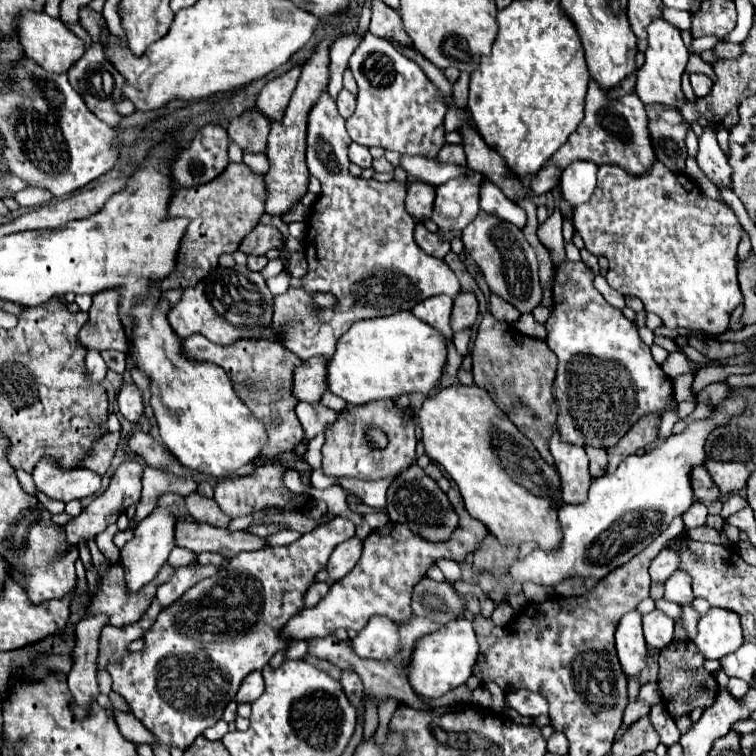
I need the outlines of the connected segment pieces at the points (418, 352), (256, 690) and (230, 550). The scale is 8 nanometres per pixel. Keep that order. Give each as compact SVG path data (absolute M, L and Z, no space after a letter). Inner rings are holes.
M401 311L401 313L393 313L389 317L365 319L365 321L357 321L351 325L351 329L339 339L335 355L329 357L327 389L331 393L343 397L349 405L365 405L375 399L399 397L405 393L427 395L441 379L445 363L447 363L445 335L437 333L437 329L433 329L425 321L417 319L411 311Z
M253 671L253 673L249 673L249 675L243 679L243 683L241 683L239 693L237 693L235 699L237 699L239 703L253 703L263 691L265 691L263 675L261 675L261 671Z
M177 521L175 539L177 547L191 549L197 555L203 551L213 551L227 559L241 551L255 551L265 547L265 541L261 537L243 531L213 527L201 521Z

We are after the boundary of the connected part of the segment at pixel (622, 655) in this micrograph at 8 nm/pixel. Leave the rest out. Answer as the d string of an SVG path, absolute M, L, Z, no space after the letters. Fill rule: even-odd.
M631 611L627 613L617 627L615 633L615 645L619 663L623 667L623 673L627 679L639 677L641 671L647 665L647 643L641 629L641 613Z

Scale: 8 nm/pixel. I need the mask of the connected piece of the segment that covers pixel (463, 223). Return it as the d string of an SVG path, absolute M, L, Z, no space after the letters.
M449 179L449 183L437 187L431 219L439 229L465 229L477 213L477 179Z

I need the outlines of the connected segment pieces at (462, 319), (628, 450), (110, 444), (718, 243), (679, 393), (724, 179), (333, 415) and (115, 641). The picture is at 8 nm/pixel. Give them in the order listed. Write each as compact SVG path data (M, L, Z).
M459 291L459 295L455 297L455 303L453 303L451 329L461 331L461 329L467 329L467 327L473 327L477 313L479 313L479 303L477 303L475 293Z
M643 415L629 431L627 435L611 449L607 449L609 453L609 467L607 473L613 473L617 469L617 465L627 457L637 453L639 449L645 449L647 445L651 445L653 441L657 441L659 435L659 415Z
M107 433L103 439L99 439L93 445L93 449L84 459L82 467L94 471L97 475L105 475L111 459L115 455L117 443L119 443L119 433Z
M659 161L641 177L631 177L615 165L601 165L593 197L573 209L573 225L583 237L589 253L607 257L607 283L623 295L639 297L645 311L659 315L663 325L671 329L693 329L711 337L719 337L729 331L729 317L733 309L743 303L735 267L741 223L729 205L703 195L691 179L671 173Z
M685 373L685 375L679 375L673 379L673 393L675 393L675 399L681 403L681 401L689 401L693 405L697 405L697 397L693 393L693 373Z
M705 127L701 139L699 139L699 153L697 153L697 165L703 169L703 173L721 189L731 189L731 167L727 163L727 155L719 149L717 137L709 127Z
M297 403L295 407L297 411L297 417L305 429L305 443L315 437L317 433L323 433L325 431L325 425L333 423L337 419L337 411L321 405L321 403Z
M155 597L153 603L149 605L149 611L145 611L145 615L141 615L137 623L131 623L129 627L105 625L99 639L99 659L97 659L99 669L105 669L107 663L115 663L123 655L127 655L127 645L139 639L155 623L159 611L161 611L161 605L157 603L157 597Z

